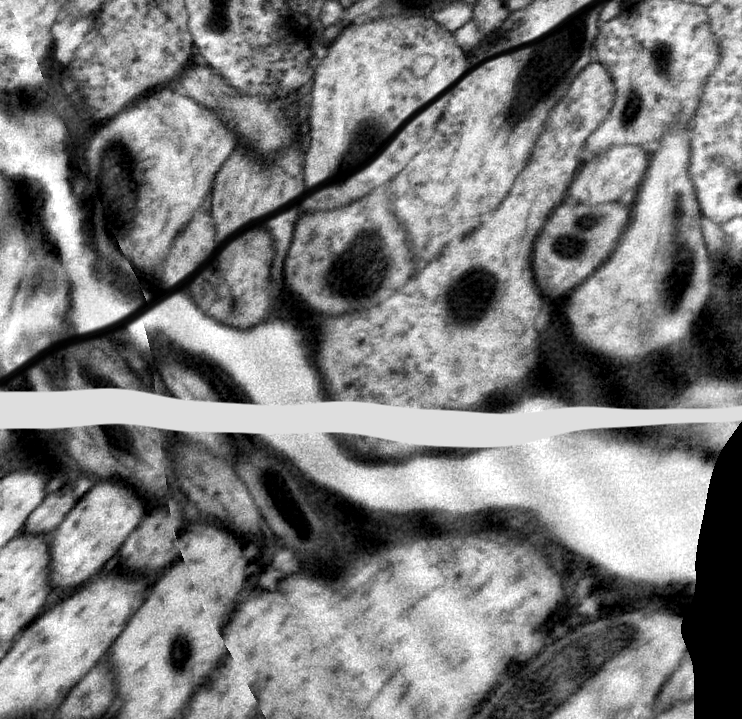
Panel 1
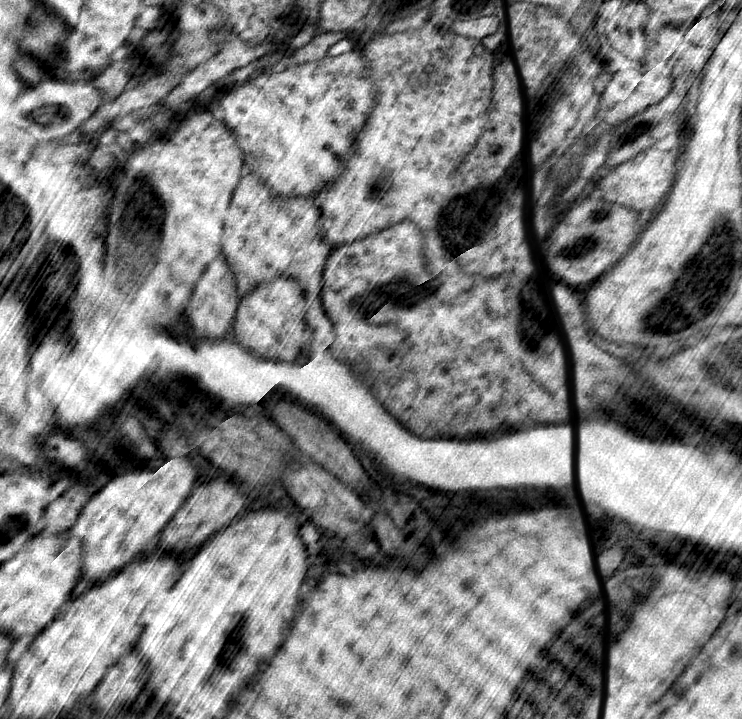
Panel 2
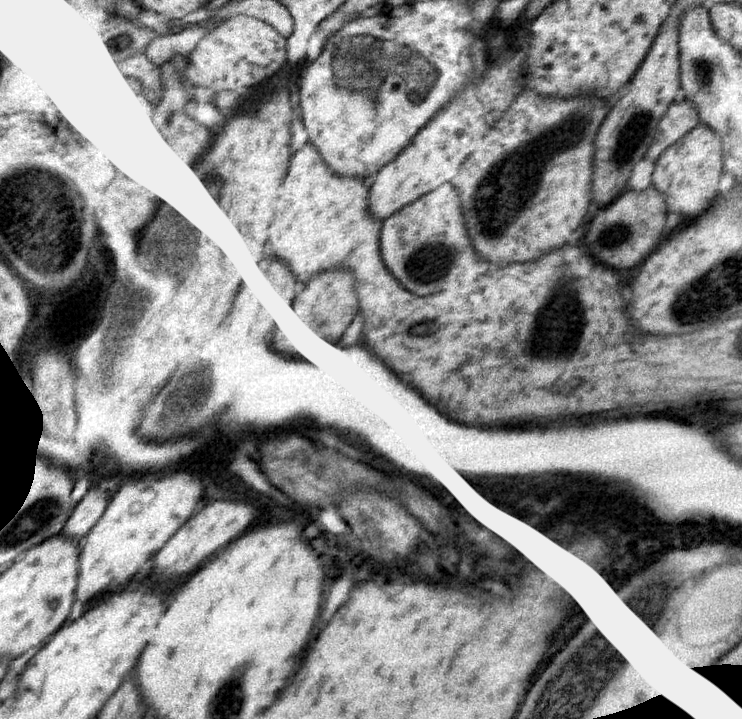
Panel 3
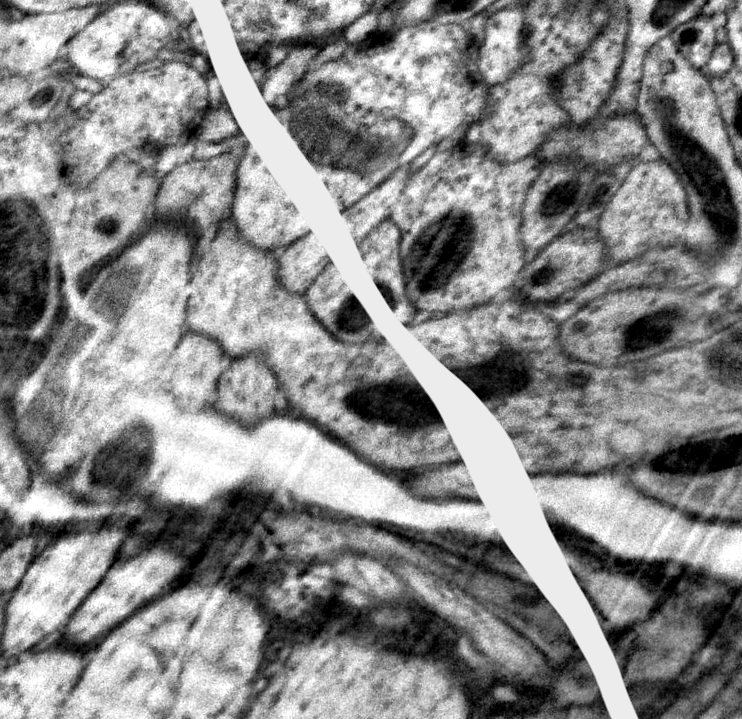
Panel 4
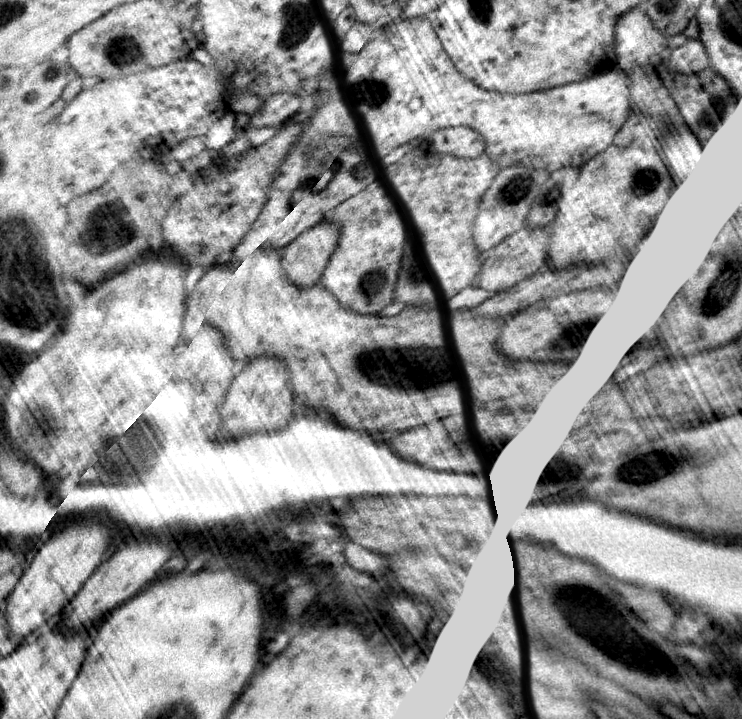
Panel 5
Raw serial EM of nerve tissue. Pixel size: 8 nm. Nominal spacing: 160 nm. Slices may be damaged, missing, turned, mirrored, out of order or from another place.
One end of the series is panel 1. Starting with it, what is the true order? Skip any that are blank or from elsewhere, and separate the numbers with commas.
1, 2, 3, 4, 5

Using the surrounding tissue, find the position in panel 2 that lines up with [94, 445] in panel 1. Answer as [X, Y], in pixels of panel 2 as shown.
[127, 416]

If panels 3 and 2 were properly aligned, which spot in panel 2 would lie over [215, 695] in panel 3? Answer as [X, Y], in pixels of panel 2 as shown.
[194, 702]

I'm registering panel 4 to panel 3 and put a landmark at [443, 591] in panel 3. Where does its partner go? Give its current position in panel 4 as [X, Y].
[391, 619]

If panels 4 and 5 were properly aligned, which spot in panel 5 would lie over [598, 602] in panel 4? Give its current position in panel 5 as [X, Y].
[608, 617]

